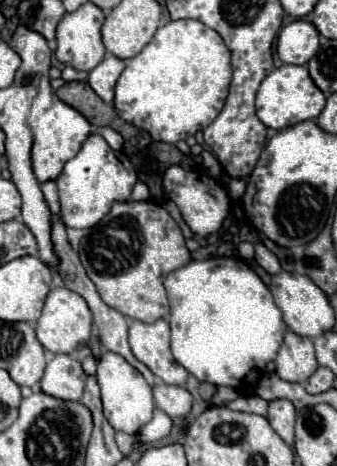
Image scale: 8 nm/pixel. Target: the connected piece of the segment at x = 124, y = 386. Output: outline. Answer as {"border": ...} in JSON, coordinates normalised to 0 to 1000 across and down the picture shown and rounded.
{"border":[[[320,751],[303,755],[297,777],[291,777],[285,815],[291,815],[297,841],[303,841],[309,893],[332,910],[338,923],[374,927],[374,931],[404,931],[427,910],[439,910],[451,901],[451,884],[457,884],[451,828],[356,760],[338,760],[338,755],[320,755]]]}

